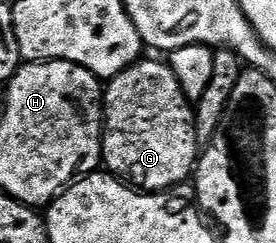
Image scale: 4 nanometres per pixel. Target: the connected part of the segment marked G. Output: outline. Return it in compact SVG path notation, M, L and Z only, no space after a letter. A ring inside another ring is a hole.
M147 59L106 81L102 163L110 175L136 190L165 192L194 173L201 141L195 132L192 101L185 98L170 63Z

